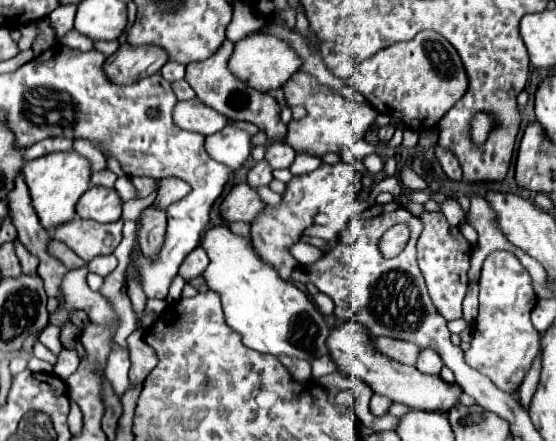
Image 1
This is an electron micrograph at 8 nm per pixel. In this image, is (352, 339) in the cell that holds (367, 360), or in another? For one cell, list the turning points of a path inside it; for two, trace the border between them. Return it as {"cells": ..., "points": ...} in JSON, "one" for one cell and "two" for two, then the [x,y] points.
{"cells":"one","points":[[359,351]]}

